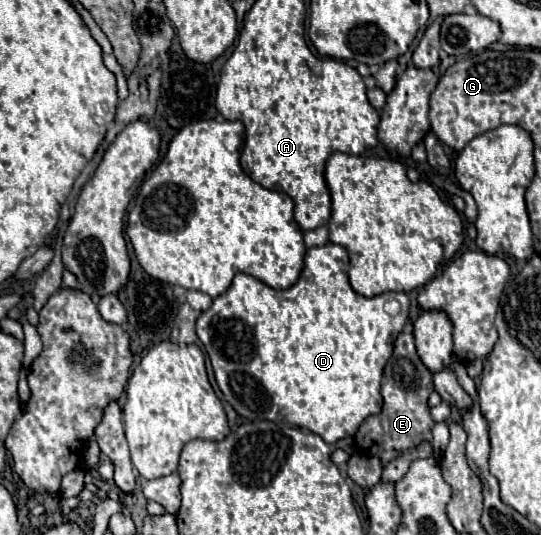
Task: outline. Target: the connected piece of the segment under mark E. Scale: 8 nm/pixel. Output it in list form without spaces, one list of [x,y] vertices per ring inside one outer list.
[[[408,323],[406,329],[398,335],[398,339],[394,343],[394,353],[384,367],[382,387],[380,387],[380,393],[384,399],[382,411],[378,415],[368,417],[360,425],[360,429],[354,437],[358,451],[364,455],[376,455],[386,465],[400,451],[416,447],[424,439],[432,439],[430,431],[434,427],[434,421],[432,421],[430,409],[428,409],[428,397],[432,391],[434,391],[432,373],[422,365],[422,361],[418,361],[412,327]]]

